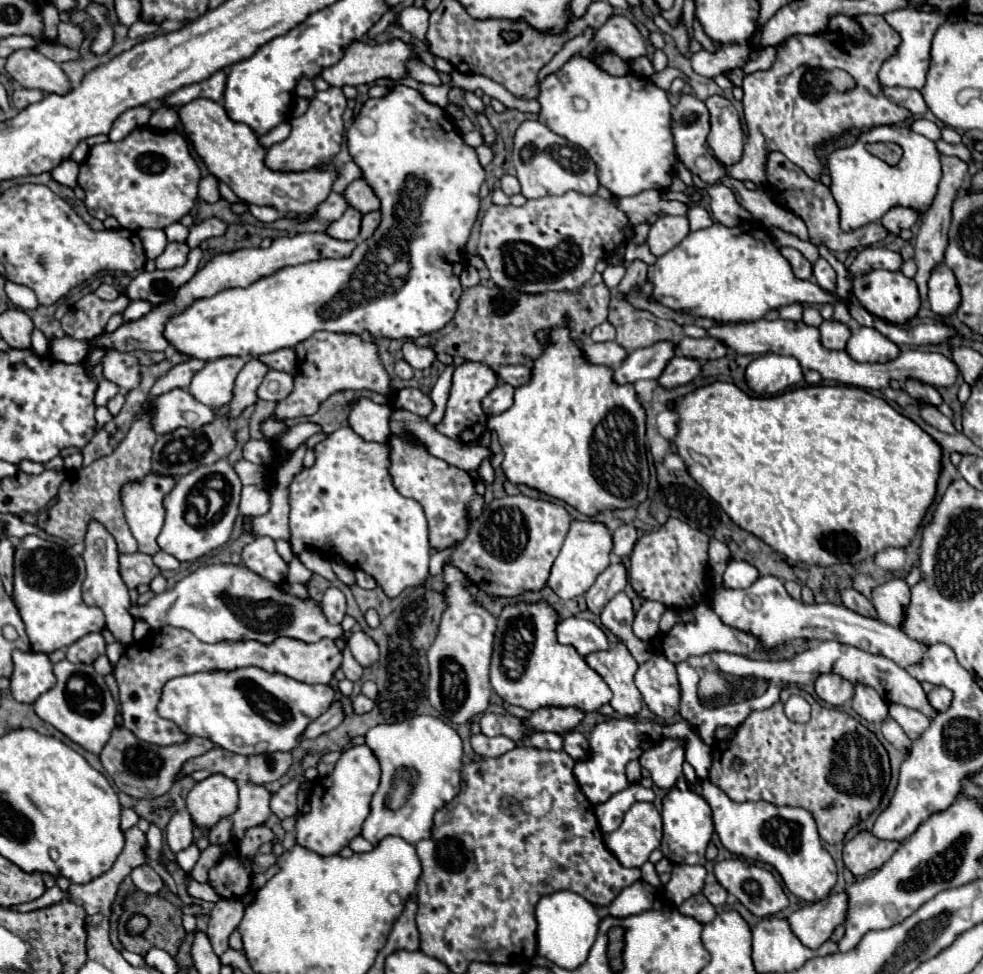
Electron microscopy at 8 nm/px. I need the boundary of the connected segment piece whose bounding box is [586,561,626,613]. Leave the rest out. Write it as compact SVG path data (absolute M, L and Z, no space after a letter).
M614 561L610 567L606 567L596 583L586 591L586 605L592 613L600 613L602 607L622 589L626 587L626 569L620 561Z

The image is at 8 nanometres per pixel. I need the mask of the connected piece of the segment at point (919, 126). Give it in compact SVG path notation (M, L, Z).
M916 119L916 121L912 121L910 129L916 131L916 133L920 133L920 135L924 135L924 137L928 137L928 139L932 139L932 141L940 139L938 125L932 123L932 121L928 121L928 119Z

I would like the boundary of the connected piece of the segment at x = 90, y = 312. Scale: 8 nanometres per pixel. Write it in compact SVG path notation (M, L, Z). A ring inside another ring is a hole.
M94 293L84 295L70 307L70 313L62 317L62 329L74 339L92 339L100 335L114 313L122 313L130 299L120 295L116 301L104 301Z

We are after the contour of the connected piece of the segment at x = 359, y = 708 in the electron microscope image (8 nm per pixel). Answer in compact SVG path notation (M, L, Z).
M358 695L354 701L352 701L352 707L354 707L354 713L368 713L372 707L374 707L374 701L364 697L364 695Z

